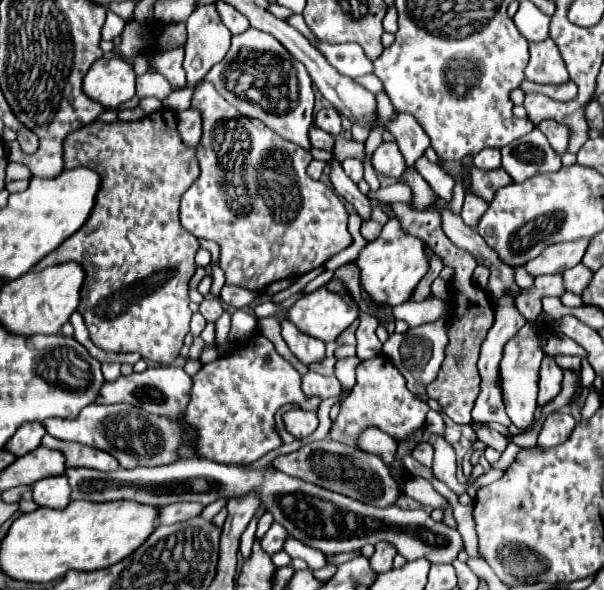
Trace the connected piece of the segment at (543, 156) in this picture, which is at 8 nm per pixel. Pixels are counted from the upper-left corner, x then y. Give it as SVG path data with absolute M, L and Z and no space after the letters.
M538 128L502 148L502 168L514 182L524 182L544 172L556 172L560 166L560 156L552 152L546 136Z

